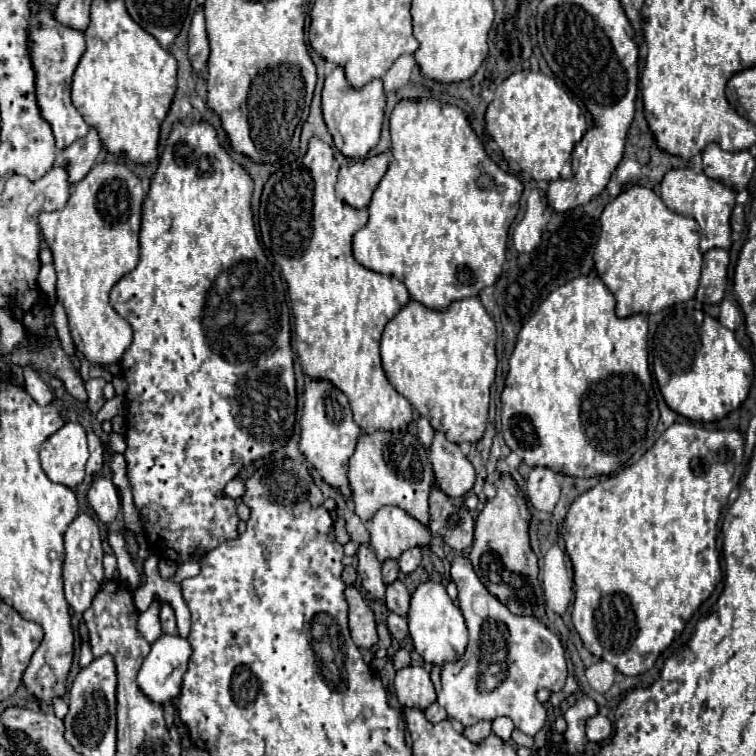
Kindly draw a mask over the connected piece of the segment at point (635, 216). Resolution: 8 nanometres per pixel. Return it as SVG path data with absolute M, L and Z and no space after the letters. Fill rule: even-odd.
M633 185L605 207L593 261L599 277L615 295L619 317L663 311L691 299L697 291L703 265L699 225L691 217L669 211L653 189Z

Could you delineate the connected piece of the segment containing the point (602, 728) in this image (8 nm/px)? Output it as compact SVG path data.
M597 713L595 717L591 717L587 721L587 739L593 743L599 743L603 739L607 739L613 733L613 725L607 717L603 717L601 713Z

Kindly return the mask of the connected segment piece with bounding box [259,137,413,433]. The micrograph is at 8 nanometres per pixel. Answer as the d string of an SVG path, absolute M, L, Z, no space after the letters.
M311 137L309 139L309 149L307 153L297 159L297 165L291 165L291 171L275 171L269 181L265 183L263 187L263 195L261 195L261 207L259 207L259 227L261 227L261 241L265 247L271 247L271 253L273 253L273 259L279 263L281 267L281 273L287 281L287 287L289 287L289 297L291 297L291 309L294 315L295 325L295 345L297 349L297 355L299 355L299 361L305 373L309 377L317 377L317 379L327 379L331 381L337 389L341 389L347 399L349 399L349 405L353 409L353 419L355 423L365 431L365 433L371 433L375 429L385 429L385 431L397 431L397 429L403 429L411 423L413 419L413 407L411 403L399 395L399 391L395 391L395 387L391 387L383 367L381 367L381 357L379 357L379 341L381 341L381 333L383 333L383 327L387 325L387 321L409 301L409 291L405 289L405 285L393 277L393 275L383 275L383 273L375 273L371 269L365 269L363 265L359 265L353 257L353 251L351 251L351 239L355 235L355 231L359 231L363 227L363 223L367 221L367 209L355 209L347 203L343 203L341 199L337 199L335 195L335 183L337 183L337 167L335 167L335 157L333 157L333 149L319 137Z

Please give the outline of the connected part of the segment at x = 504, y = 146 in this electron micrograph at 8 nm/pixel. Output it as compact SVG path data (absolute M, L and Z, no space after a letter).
M519 71L507 77L495 91L495 103L491 101L485 113L485 125L505 159L519 163L523 171L527 171L535 181L555 181L555 179L571 179L571 153L575 145L587 131L587 121L579 105L555 83L555 79L543 75L541 71Z

